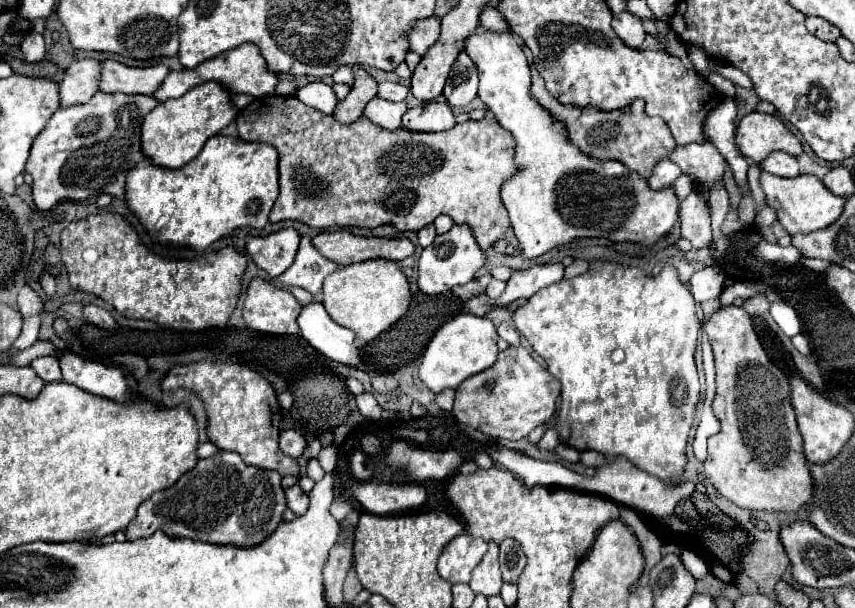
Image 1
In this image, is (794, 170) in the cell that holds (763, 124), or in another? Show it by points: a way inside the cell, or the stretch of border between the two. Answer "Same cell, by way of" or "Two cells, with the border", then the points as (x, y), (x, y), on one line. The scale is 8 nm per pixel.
Two cells, with the border (760, 165), (762, 162), (764, 162), (764, 160), (766, 160), (768, 156), (772, 155), (772, 152), (782, 151), (797, 157)

